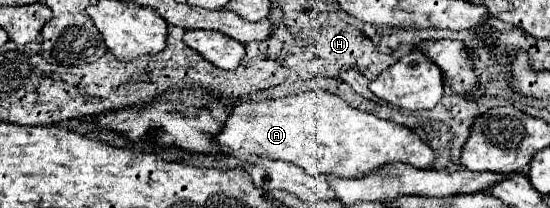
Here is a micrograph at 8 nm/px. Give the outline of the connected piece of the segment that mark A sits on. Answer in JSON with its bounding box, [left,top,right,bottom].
[216,91,434,179]

